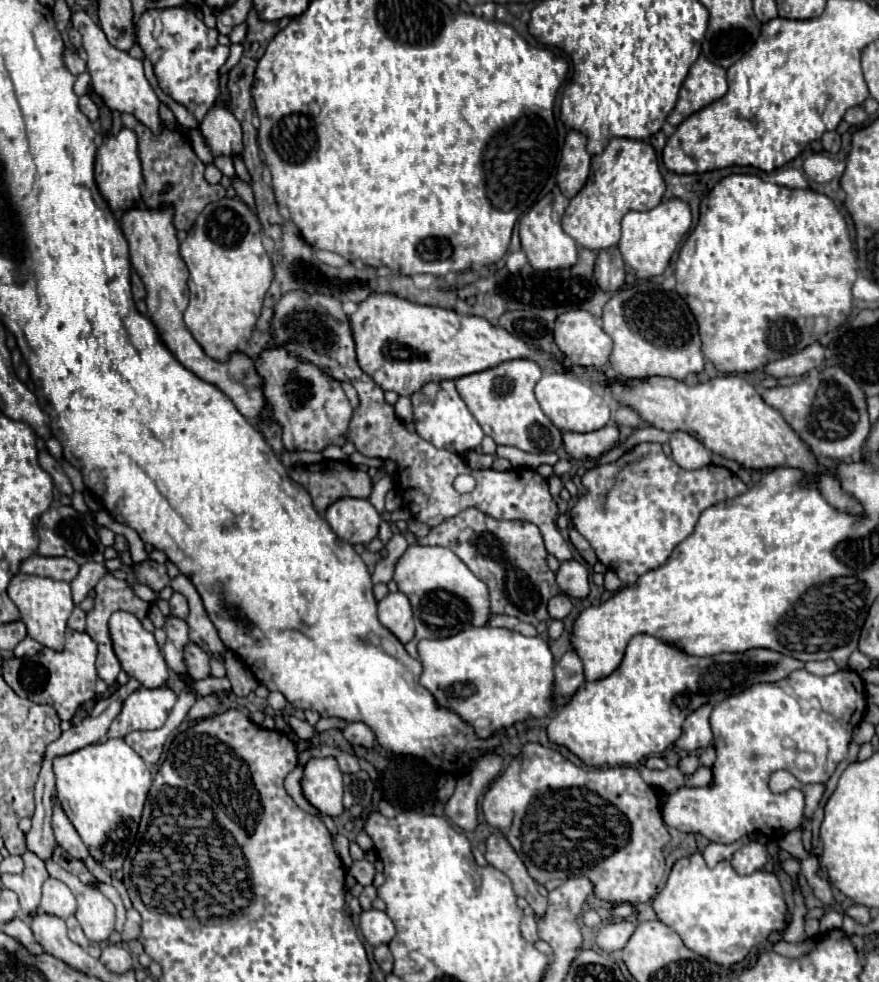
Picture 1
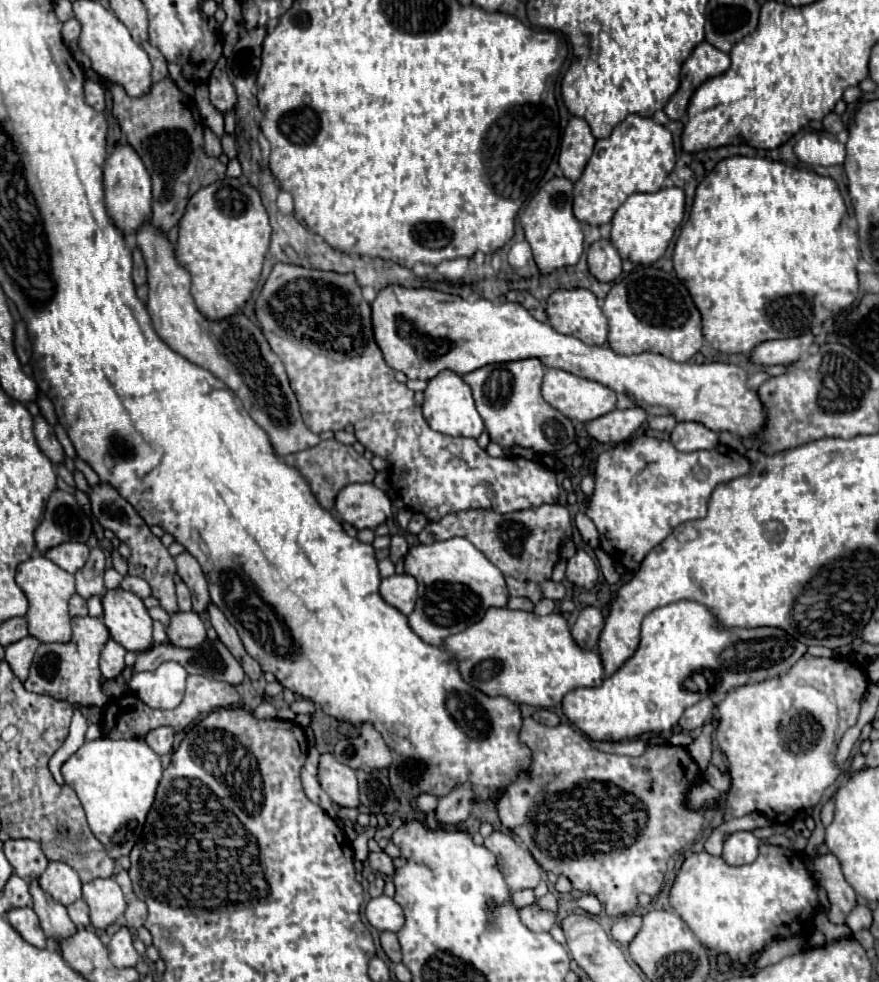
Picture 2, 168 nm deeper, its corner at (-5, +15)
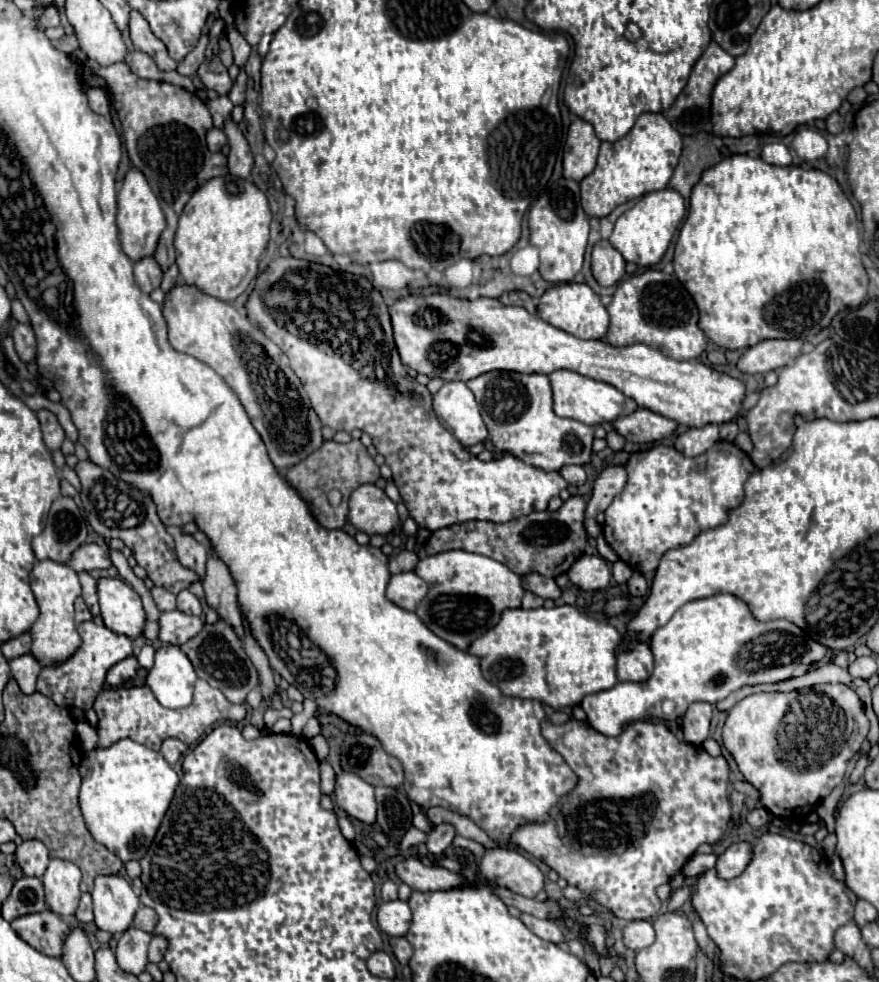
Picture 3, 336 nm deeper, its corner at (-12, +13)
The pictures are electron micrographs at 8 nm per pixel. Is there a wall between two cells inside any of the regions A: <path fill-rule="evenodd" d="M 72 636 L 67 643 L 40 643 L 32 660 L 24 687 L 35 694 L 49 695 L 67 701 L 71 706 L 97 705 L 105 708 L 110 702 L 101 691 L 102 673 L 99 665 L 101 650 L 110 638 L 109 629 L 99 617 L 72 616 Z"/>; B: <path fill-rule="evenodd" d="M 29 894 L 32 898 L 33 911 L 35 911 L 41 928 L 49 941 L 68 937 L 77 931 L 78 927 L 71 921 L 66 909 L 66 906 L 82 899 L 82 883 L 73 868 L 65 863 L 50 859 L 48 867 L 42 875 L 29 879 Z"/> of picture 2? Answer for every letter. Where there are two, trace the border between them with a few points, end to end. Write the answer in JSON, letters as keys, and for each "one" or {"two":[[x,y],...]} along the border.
{"A":"one","B":{"two":[[39,876],[39,885],[52,898],[65,906]]}}

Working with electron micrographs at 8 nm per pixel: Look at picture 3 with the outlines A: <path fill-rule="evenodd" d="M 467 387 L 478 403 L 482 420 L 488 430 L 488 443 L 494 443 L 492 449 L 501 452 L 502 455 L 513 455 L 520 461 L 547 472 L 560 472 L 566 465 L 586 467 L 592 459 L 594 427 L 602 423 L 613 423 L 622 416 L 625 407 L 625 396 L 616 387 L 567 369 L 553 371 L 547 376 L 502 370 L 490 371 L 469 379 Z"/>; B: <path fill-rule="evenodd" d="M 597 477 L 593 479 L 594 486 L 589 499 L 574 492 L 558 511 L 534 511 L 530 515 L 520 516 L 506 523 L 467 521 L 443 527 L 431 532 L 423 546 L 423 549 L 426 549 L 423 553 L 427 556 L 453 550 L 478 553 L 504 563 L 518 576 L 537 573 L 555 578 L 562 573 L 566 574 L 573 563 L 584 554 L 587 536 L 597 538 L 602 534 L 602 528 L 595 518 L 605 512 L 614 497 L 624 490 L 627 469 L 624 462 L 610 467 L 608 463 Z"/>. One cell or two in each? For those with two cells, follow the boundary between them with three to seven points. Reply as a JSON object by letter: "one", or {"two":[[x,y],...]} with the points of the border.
{"A":{"two":[[547,376],[552,393],[552,409],[559,416],[574,418],[593,427]]},"B":{"two":[[589,499],[584,512],[584,525],[588,534]]}}

